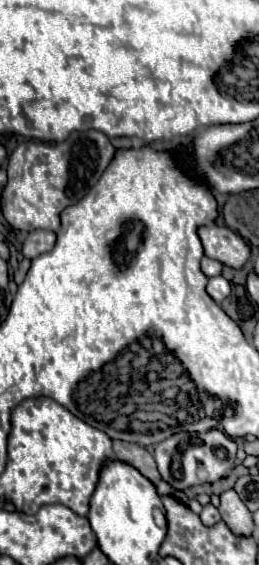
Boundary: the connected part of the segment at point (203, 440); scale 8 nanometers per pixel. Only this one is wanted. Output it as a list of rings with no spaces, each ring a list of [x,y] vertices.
[[[218,429],[206,433],[176,433],[154,445],[154,459],[166,483],[174,489],[186,489],[224,477],[236,463],[236,443]]]

